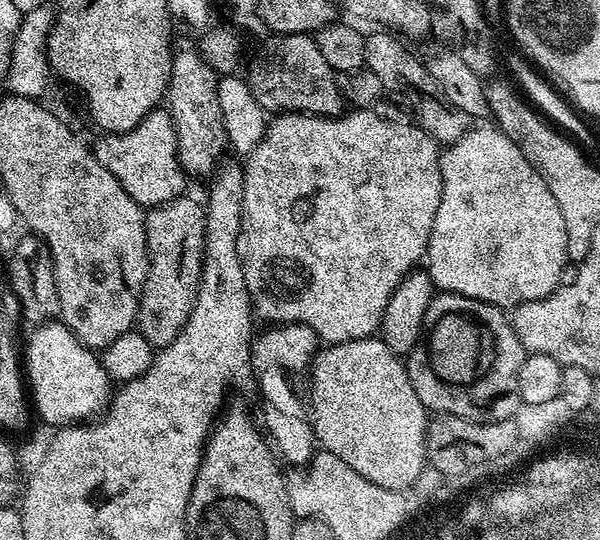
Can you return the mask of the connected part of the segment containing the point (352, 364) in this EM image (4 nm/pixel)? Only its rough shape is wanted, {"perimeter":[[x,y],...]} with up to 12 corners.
{"perimeter":[[381,338],[320,347],[324,452],[385,490],[428,467],[427,407]]}

